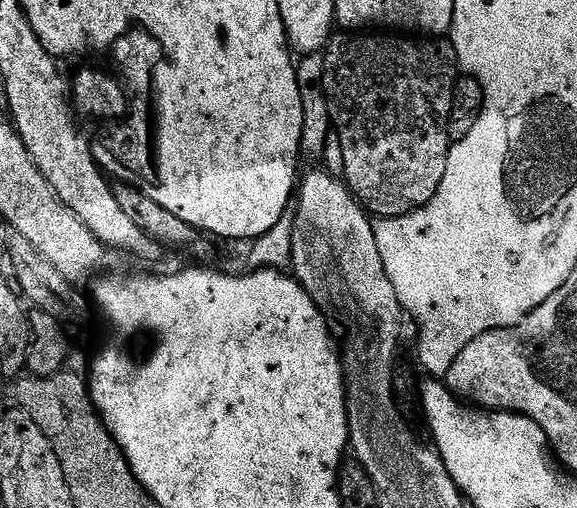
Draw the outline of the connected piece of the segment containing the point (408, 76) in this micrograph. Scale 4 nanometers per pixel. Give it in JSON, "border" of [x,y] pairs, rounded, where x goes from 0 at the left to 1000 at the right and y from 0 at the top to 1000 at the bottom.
{"border":[[[588,65],[568,83],[562,106],[562,187],[568,199],[568,215],[574,224],[574,248],[577,262],[591,278],[591,309],[598,309],[593,350],[608,382],[622,394],[624,402],[645,425],[659,431],[686,431],[697,423],[707,423],[711,415],[730,411],[757,380],[764,364],[764,348],[771,348],[771,325],[775,305],[782,299],[782,217],[785,215],[785,183],[789,161],[799,152],[795,114],[789,93],[768,73],[685,73],[692,77],[662,77],[657,65]]]}

